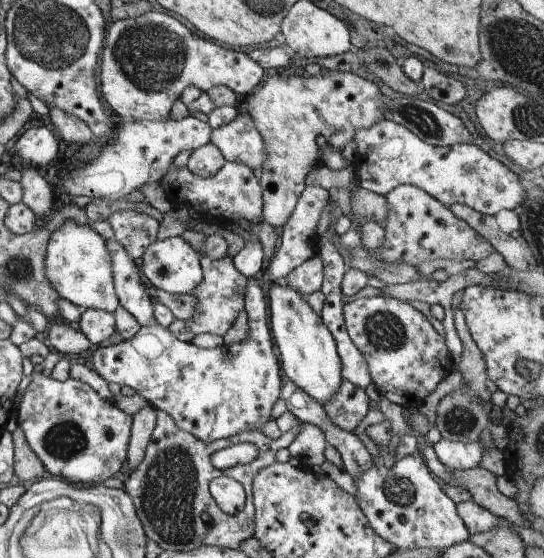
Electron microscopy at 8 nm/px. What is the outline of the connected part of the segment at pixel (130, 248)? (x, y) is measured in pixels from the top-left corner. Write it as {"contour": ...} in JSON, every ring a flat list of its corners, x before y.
{"contour":[[122,210,111,214,106,221,113,228,114,239,133,260,141,258,158,235,159,221,146,213]]}

